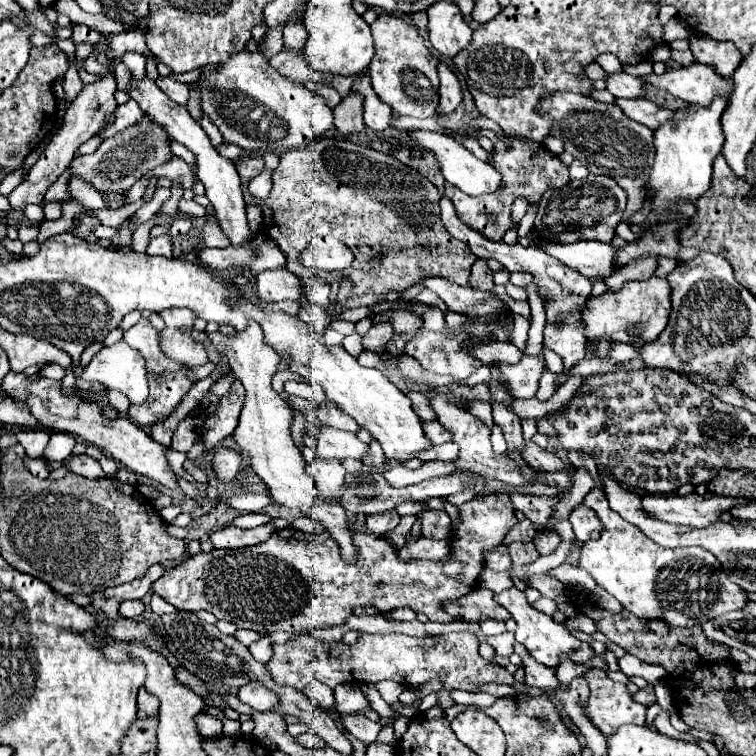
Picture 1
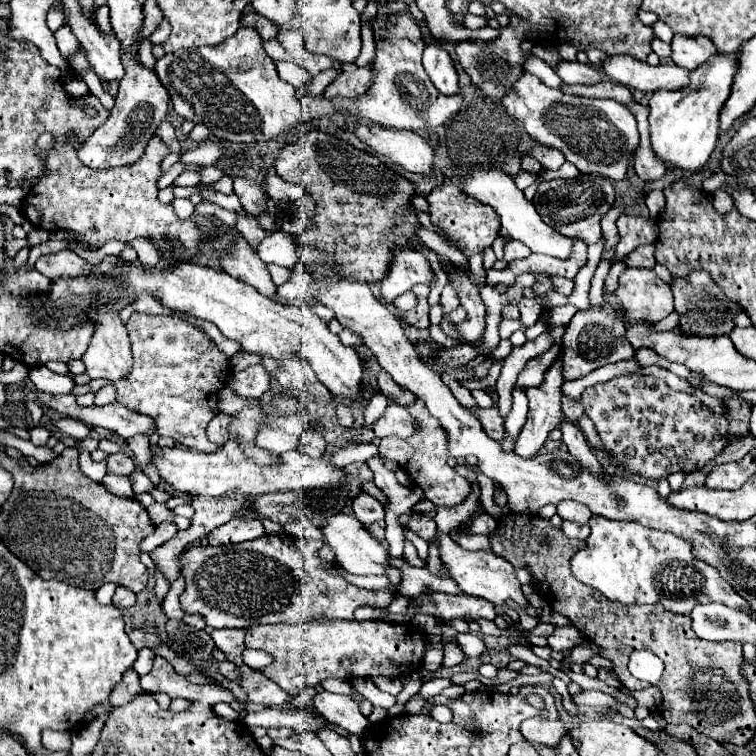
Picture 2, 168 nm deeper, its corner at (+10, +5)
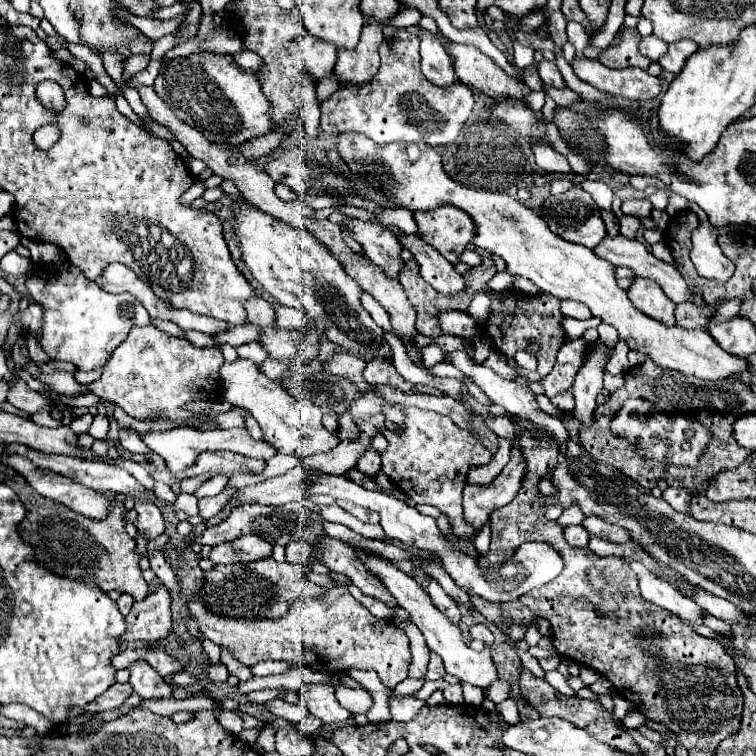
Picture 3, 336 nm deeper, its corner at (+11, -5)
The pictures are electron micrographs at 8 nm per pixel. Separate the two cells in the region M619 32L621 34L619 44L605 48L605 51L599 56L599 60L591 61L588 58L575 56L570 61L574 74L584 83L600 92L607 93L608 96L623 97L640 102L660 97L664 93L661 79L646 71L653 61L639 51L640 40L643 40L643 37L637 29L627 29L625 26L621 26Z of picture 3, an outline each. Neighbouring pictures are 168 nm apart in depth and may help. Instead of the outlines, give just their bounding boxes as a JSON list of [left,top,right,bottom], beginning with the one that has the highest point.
[[599,26,653,70],[570,56,664,102]]

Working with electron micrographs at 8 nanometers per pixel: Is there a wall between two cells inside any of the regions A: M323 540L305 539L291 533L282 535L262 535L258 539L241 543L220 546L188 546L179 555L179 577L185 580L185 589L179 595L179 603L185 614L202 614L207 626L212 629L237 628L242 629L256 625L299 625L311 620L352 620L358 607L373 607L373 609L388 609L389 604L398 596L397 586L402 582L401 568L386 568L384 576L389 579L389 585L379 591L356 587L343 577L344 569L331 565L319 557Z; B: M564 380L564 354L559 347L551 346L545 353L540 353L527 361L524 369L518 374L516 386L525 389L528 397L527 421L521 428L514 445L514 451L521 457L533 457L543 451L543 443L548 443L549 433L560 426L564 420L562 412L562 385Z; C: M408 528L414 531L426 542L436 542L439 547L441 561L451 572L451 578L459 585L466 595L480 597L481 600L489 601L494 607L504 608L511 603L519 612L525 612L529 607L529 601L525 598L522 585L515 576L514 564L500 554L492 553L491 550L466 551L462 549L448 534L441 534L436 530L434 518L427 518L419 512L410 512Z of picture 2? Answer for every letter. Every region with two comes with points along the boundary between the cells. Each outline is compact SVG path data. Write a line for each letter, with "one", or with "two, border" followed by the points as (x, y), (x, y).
A: one
B: two, border (560, 352), (550, 362), (541, 377), (540, 383), (525, 389)
C: one

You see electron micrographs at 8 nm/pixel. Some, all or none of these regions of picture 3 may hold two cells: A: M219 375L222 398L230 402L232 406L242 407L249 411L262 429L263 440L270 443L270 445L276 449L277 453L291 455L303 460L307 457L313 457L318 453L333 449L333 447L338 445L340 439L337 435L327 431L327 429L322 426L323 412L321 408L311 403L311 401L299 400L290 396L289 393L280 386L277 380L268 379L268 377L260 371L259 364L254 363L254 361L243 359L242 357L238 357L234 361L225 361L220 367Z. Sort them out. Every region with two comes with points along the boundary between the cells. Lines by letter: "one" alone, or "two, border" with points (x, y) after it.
A: one

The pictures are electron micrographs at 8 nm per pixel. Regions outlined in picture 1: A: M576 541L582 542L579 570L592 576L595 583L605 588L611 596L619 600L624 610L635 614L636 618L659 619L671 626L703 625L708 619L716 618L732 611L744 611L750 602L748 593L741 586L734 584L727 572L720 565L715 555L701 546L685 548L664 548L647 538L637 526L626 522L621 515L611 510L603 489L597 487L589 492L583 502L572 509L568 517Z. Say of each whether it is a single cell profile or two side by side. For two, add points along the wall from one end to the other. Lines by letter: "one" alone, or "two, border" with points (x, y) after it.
A: two, border (582, 503), (594, 512), (602, 524), (598, 538), (589, 539), (582, 543)

